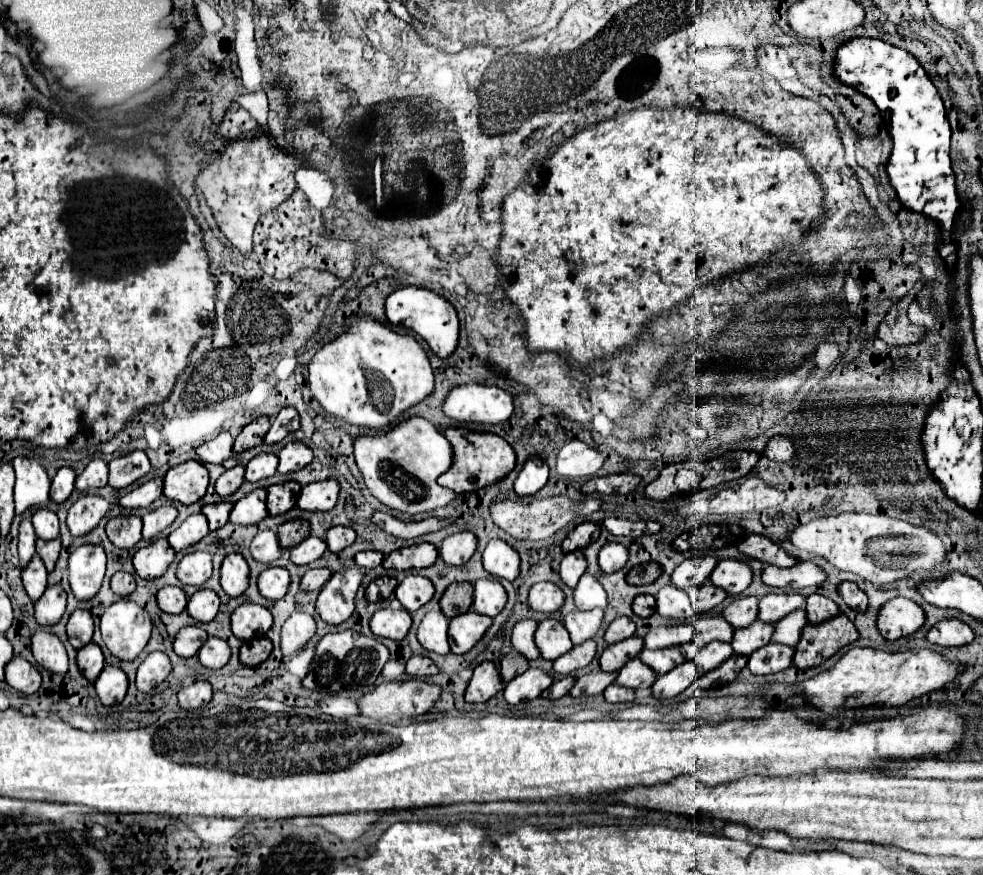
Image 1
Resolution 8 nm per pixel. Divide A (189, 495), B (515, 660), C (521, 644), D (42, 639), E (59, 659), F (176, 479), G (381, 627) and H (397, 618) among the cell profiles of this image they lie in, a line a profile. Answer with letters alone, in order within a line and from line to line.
A F
B
C
D E
G H

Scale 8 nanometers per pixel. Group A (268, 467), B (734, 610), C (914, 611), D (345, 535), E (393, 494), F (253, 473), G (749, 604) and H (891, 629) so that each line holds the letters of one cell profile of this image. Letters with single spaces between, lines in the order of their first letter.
A F
B G
C H
D
E

